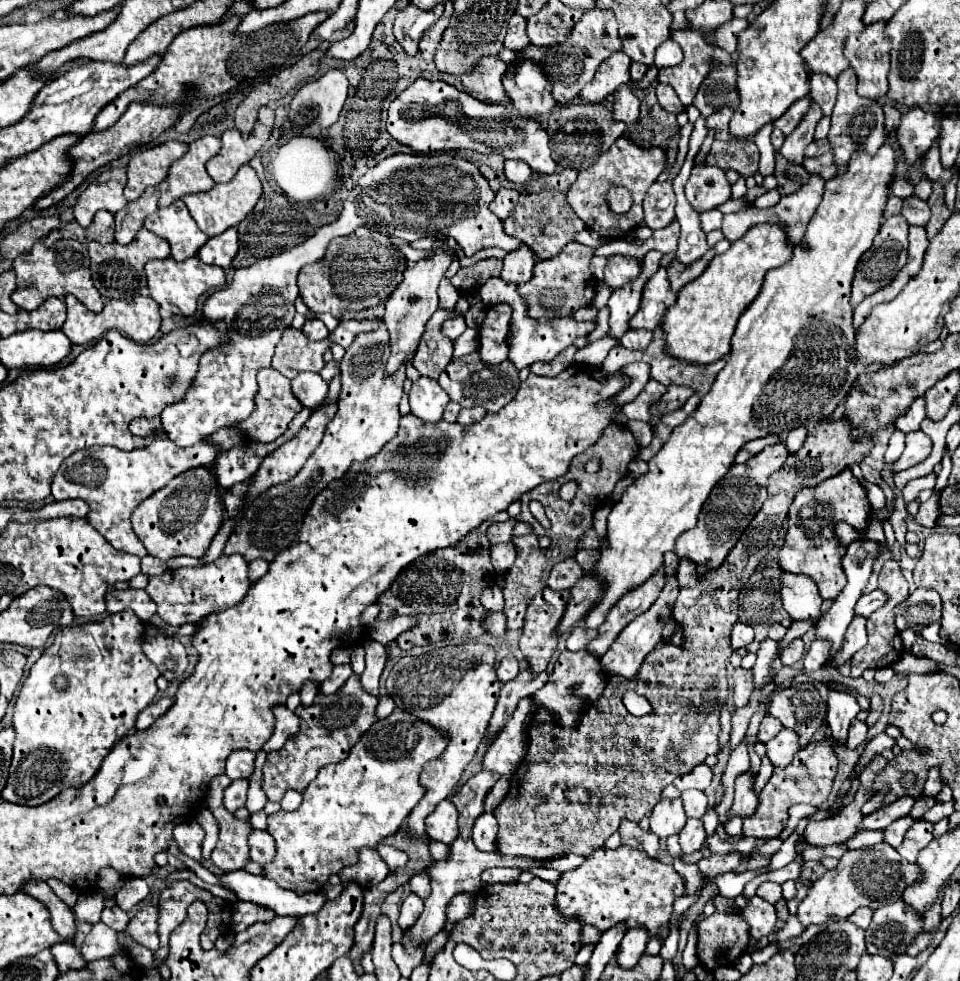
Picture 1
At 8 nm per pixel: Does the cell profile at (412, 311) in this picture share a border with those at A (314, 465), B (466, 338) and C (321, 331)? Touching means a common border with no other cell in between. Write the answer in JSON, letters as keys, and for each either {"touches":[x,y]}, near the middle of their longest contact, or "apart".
{"A":{"touches":[389,350]},"B":"apart","C":"apart"}

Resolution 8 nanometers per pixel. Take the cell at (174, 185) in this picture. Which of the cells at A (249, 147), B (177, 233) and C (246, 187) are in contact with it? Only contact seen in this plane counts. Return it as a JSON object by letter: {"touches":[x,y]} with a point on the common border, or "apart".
{"A":{"touches":[210,158]},"B":{"touches":[170,204]},"C":{"touches":[197,192]}}

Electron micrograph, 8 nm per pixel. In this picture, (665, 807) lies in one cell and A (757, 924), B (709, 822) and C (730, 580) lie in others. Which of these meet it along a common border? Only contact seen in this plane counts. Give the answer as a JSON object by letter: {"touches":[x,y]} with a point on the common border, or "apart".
{"A":"apart","B":"apart","C":{"touches":[653,807]}}

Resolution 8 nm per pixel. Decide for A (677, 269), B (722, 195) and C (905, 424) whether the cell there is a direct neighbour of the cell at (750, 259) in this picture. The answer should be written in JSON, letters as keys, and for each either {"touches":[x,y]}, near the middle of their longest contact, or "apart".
{"A":{"touches":[698,276]},"B":"apart","C":"apart"}

